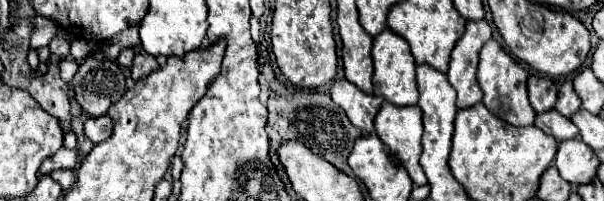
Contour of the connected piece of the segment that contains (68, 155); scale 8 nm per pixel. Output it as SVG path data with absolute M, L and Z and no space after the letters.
M61 148L43 162L43 166L39 168L39 176L47 176L53 170L61 170L61 168L75 168L75 164L77 164L77 150Z

